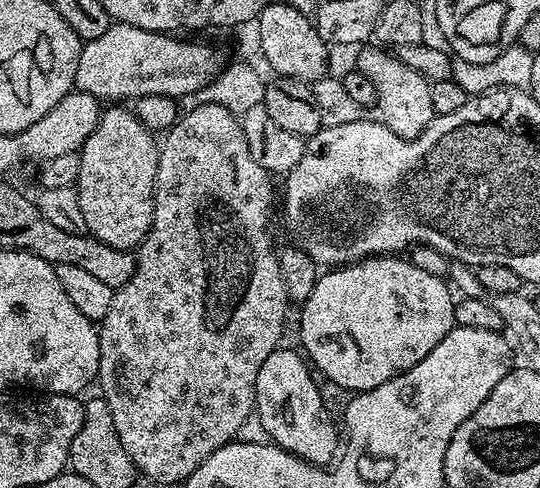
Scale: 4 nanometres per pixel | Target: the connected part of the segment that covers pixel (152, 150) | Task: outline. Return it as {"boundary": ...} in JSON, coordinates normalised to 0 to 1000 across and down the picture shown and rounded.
{"boundary":[[[207,217],[187,236],[180,262],[161,283],[148,314],[148,355],[137,379],[144,398],[144,422],[152,422],[152,447],[159,447],[161,482],[231,512],[250,510],[267,494],[281,461],[289,428],[289,359],[296,307],[291,281],[252,236],[230,217]]]}

